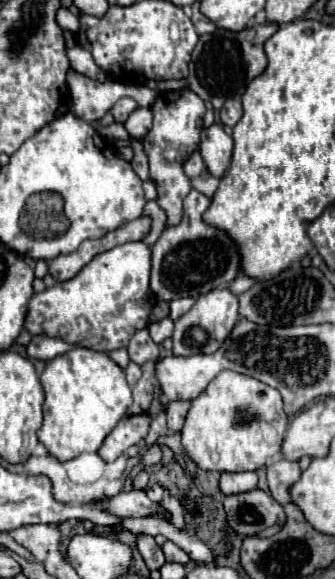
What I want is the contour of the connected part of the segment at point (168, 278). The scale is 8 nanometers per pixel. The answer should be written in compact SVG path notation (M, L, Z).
M192 189L184 199L184 215L178 225L168 225L152 247L150 289L158 301L178 297L200 297L216 287L228 287L242 273L242 255L236 241L222 229L204 223L202 215L210 207L210 197Z

